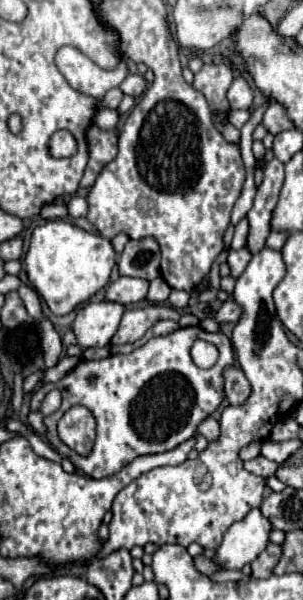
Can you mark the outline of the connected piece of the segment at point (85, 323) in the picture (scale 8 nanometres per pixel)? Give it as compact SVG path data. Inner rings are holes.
M101 301L81 307L73 323L73 333L79 345L83 349L105 347L115 335L123 313L125 309L121 309L121 303L117 302Z

